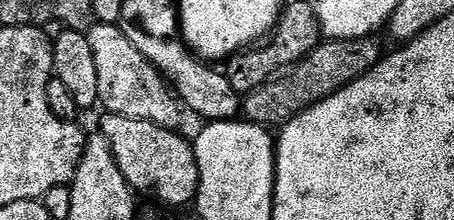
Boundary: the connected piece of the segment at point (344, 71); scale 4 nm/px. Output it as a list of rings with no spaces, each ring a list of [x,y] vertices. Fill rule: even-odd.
[[[379,38],[328,39],[315,47],[300,63],[287,68],[275,79],[266,81],[249,95],[243,96],[242,115],[247,122],[258,123],[269,129],[279,129],[307,107],[320,103],[338,93],[346,85],[358,81],[368,71],[373,71],[384,58],[385,48],[380,48]]]

